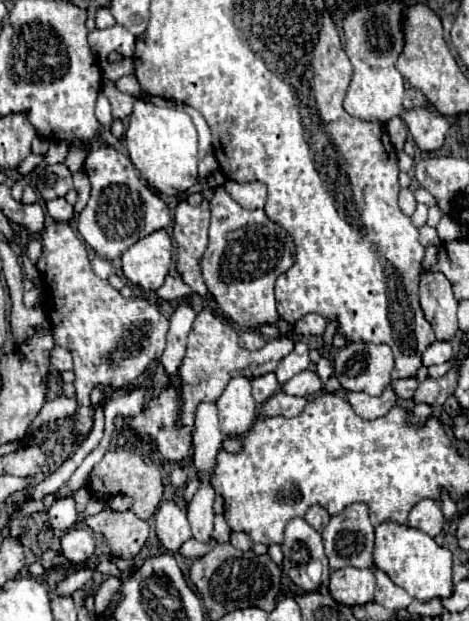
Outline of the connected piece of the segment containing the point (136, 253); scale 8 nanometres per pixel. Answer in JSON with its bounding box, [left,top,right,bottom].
[121,230,171,290]

